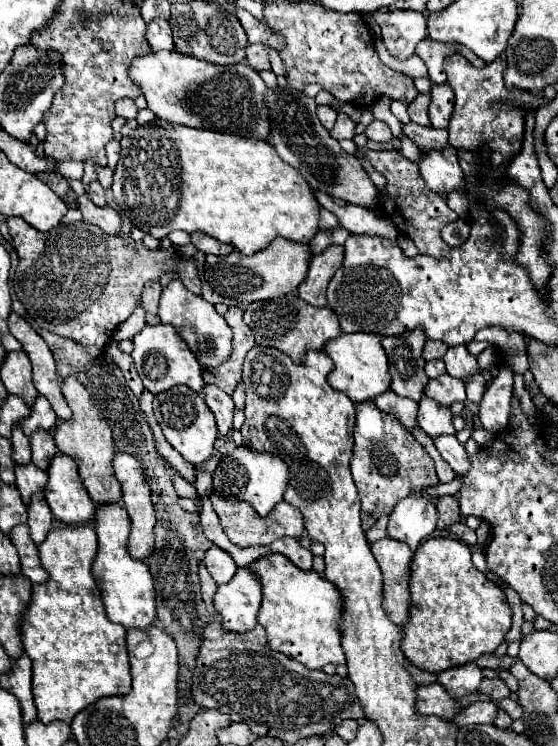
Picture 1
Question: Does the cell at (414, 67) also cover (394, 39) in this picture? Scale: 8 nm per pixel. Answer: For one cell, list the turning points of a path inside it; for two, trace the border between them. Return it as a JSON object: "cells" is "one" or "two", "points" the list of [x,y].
{"cells":"two","points":[[382,39],[387,51],[401,61],[410,59],[414,54]]}

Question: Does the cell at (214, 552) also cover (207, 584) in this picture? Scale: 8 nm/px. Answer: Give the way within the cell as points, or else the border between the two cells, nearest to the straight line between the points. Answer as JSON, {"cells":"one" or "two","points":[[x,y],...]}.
{"cells":"two","points":[[203,562],[205,564],[205,567],[207,568],[207,571],[209,571],[211,577],[213,577],[215,583],[217,583],[218,586]]}

